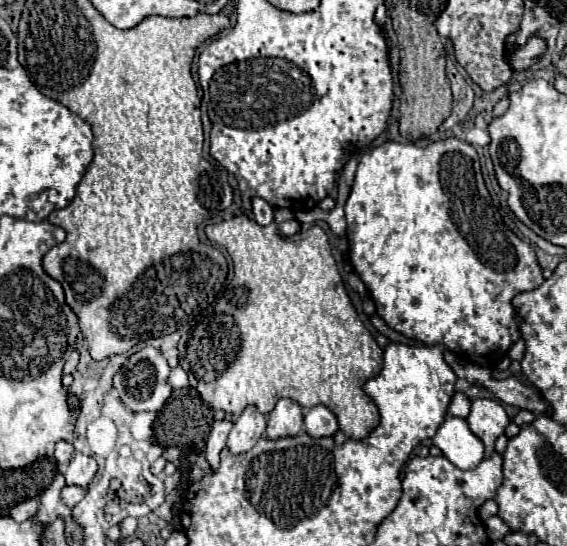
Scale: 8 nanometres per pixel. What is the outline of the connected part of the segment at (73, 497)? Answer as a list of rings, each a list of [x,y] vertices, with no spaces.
[[[64,486],[64,488],[62,488],[62,502],[64,502],[68,508],[76,506],[82,498],[84,498],[84,490],[82,490],[80,486]]]

